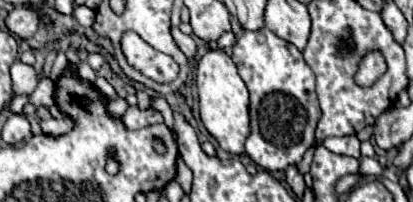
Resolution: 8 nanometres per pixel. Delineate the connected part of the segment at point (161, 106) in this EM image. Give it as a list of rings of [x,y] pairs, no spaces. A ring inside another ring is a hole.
[[[157,95],[155,97],[151,98],[151,104],[152,104],[152,108],[158,112],[160,112],[164,118],[164,122],[166,123],[166,125],[170,128],[175,141],[177,142],[177,134],[174,130],[174,119],[173,119],[173,111],[171,109],[171,107],[169,106],[169,104],[167,103],[167,101]]]

